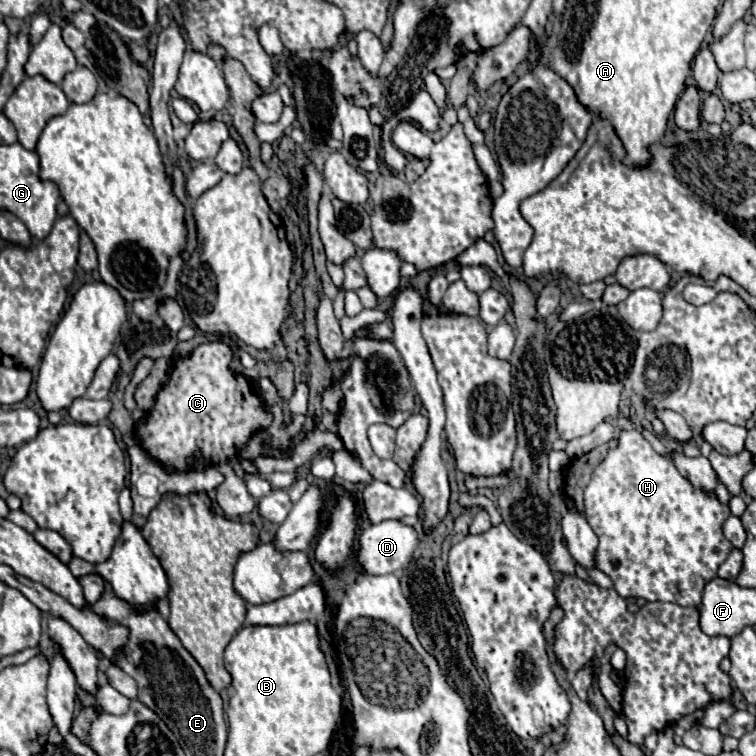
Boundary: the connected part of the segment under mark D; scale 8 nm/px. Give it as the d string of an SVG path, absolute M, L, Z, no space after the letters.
M384 520L362 530L358 562L368 574L390 574L402 570L418 550L418 532L400 520Z

